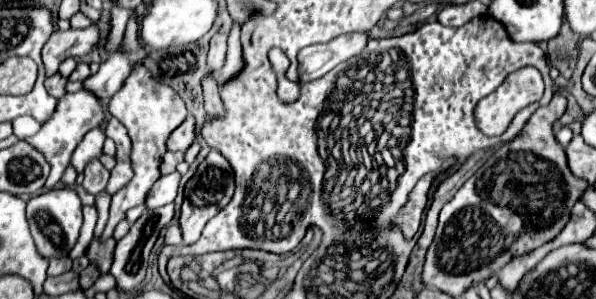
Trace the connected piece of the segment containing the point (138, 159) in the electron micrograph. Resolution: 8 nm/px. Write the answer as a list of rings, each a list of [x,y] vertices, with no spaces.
[[[134,63],[134,67],[132,67],[130,75],[126,77],[124,85],[120,87],[120,91],[116,91],[112,95],[112,99],[108,103],[108,113],[114,115],[128,129],[128,135],[132,139],[130,161],[132,161],[134,177],[130,179],[130,183],[126,187],[122,187],[118,193],[112,195],[110,219],[108,219],[106,229],[102,233],[104,239],[108,239],[112,235],[114,227],[124,219],[124,215],[130,207],[136,207],[136,205],[144,203],[144,197],[146,197],[148,189],[160,177],[158,167],[162,163],[162,155],[166,153],[166,147],[164,147],[166,139],[188,117],[188,111],[186,111],[184,101],[180,99],[180,95],[172,87],[160,85],[142,63]]]

